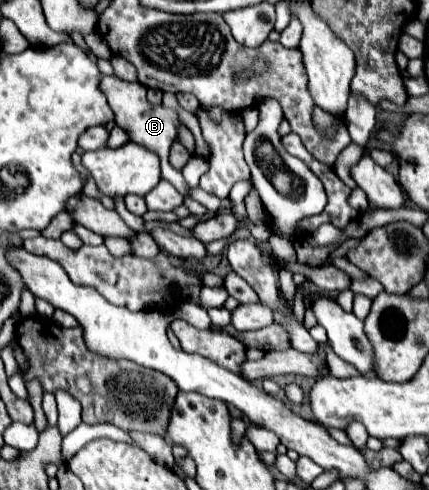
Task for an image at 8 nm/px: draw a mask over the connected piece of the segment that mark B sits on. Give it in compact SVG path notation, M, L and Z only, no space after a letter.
M103 77L103 93L107 95L107 101L115 113L115 125L121 127L131 141L143 145L143 147L151 147L151 151L155 151L161 157L161 175L165 181L169 181L171 185L177 187L177 191L183 197L189 197L189 185L185 183L185 179L169 165L169 149L173 145L173 141L179 135L179 127L183 125L179 113L171 107L161 105L151 105L147 101L147 89L141 83L127 83L121 81L117 77Z

